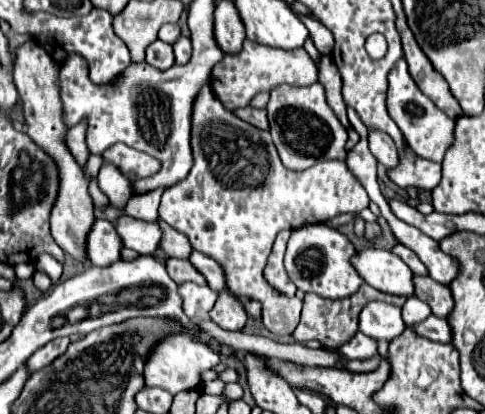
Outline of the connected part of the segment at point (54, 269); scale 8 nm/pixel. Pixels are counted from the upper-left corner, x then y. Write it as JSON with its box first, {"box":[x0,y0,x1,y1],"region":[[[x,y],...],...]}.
{"box":[35,255,61,283],"region":[[[41,255],[41,259],[37,259],[35,265],[37,265],[37,271],[47,273],[53,283],[57,283],[57,281],[61,279],[61,265],[59,265],[59,261],[55,261],[53,257]]]}

